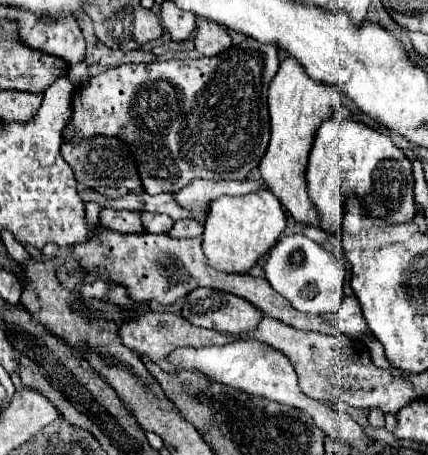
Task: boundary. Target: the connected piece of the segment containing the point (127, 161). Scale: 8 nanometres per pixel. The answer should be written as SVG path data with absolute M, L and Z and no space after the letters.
M94 136L90 140L82 140L80 144L64 142L62 144L62 158L70 164L70 168L74 170L74 176L80 184L84 184L108 198L118 198L128 192L140 194L144 190L142 182L138 178L138 172L136 172L136 164L118 138Z

